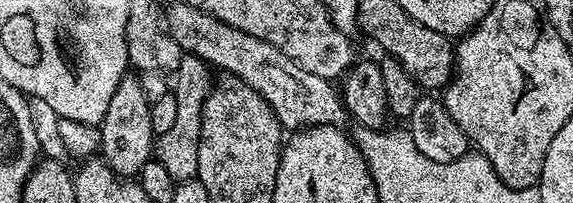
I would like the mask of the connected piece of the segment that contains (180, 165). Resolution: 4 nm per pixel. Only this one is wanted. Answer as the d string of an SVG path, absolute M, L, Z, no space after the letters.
M183 54L176 72L178 84L173 84L172 93L176 97L176 125L168 129L168 133L157 136L156 162L164 165L168 173L176 181L192 179L198 173L198 154L200 153L200 125L202 124L202 110L204 101L210 96L212 79L210 83L211 68L203 59L195 55Z

